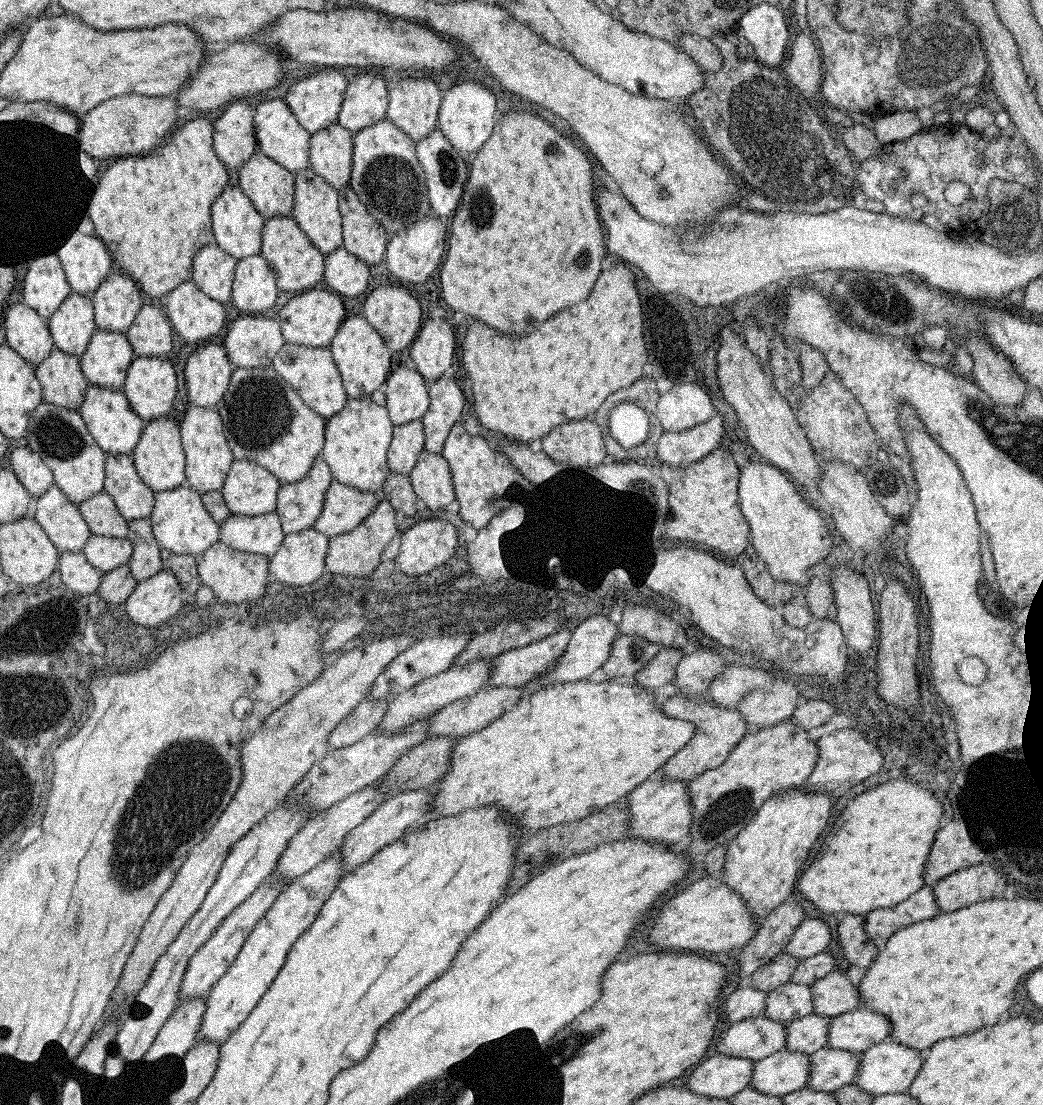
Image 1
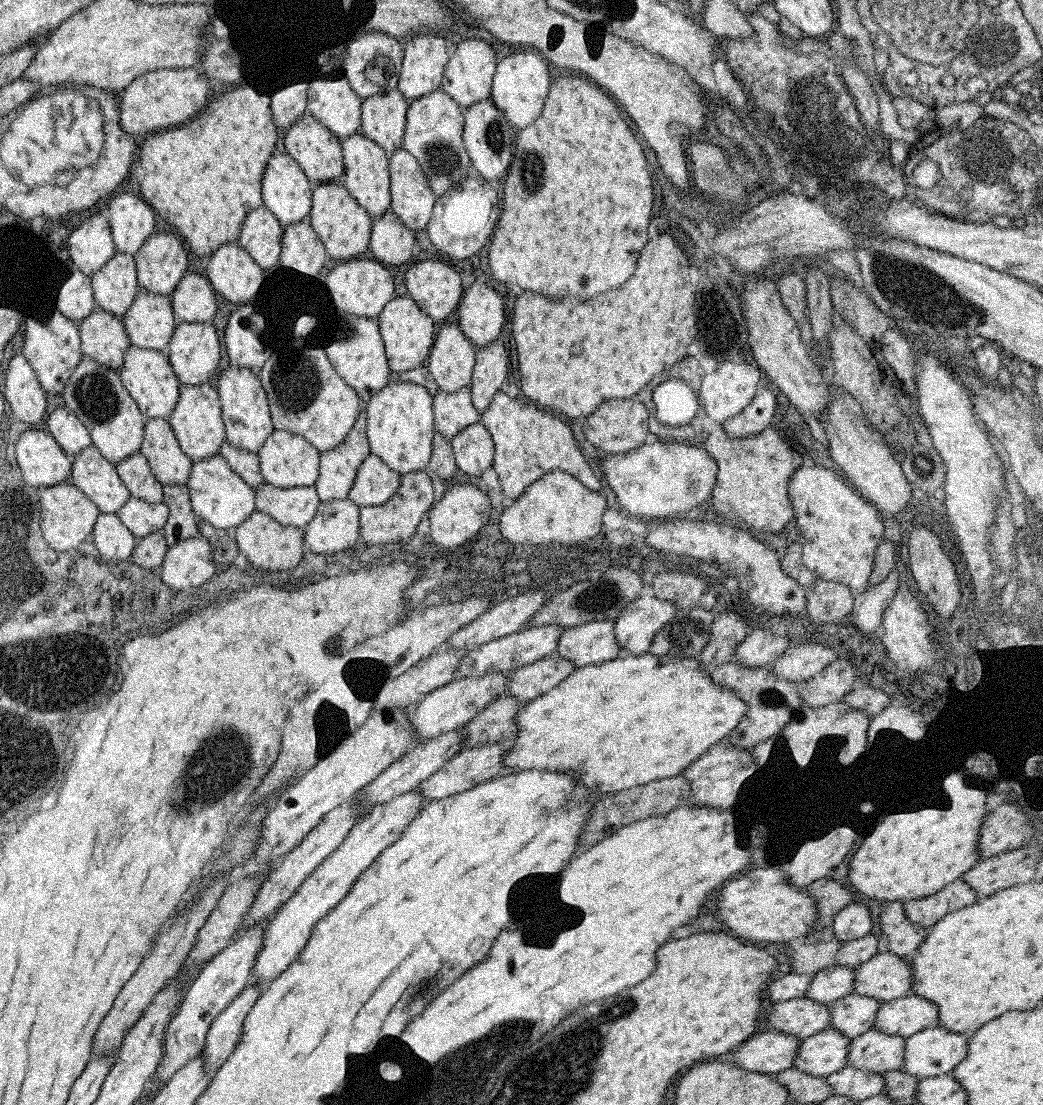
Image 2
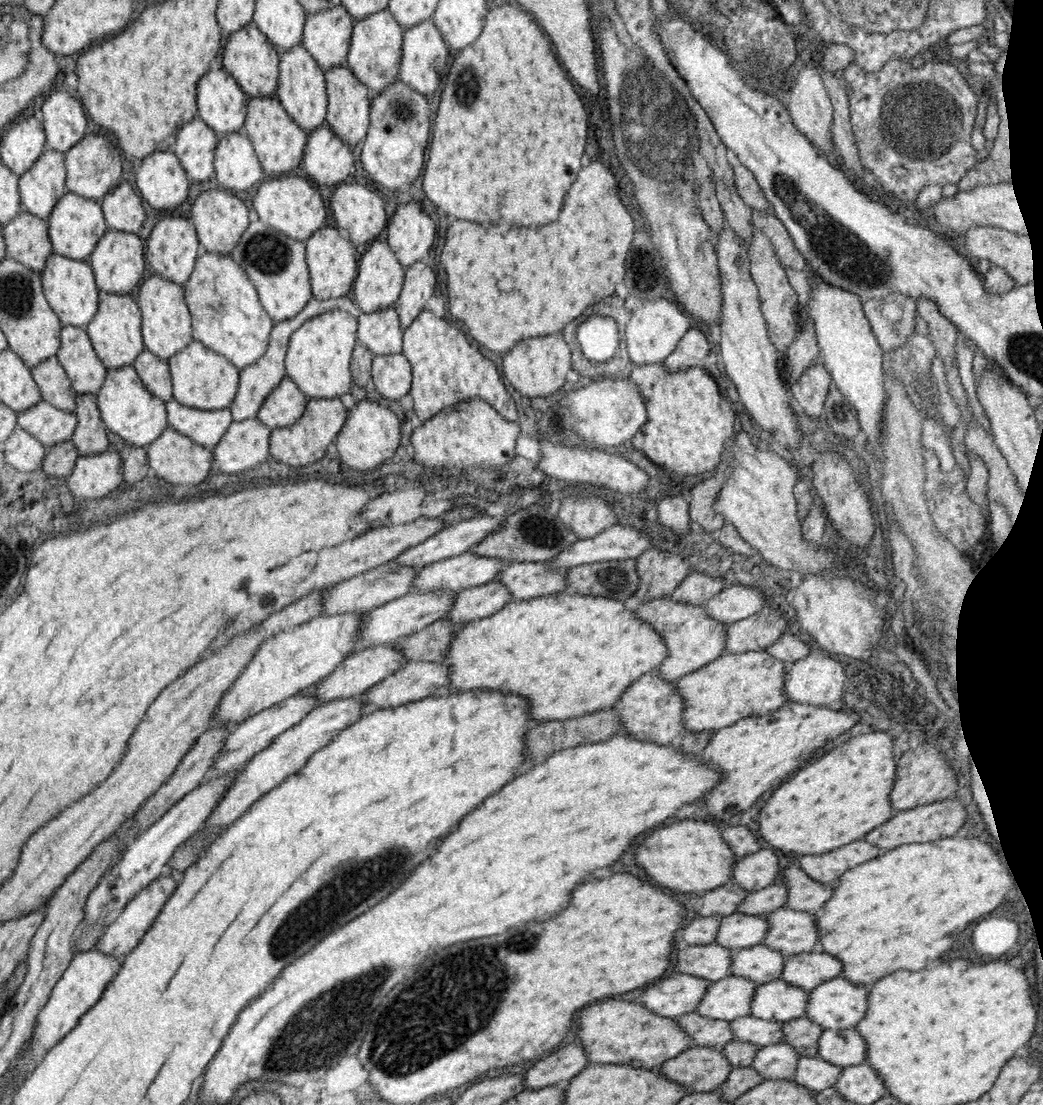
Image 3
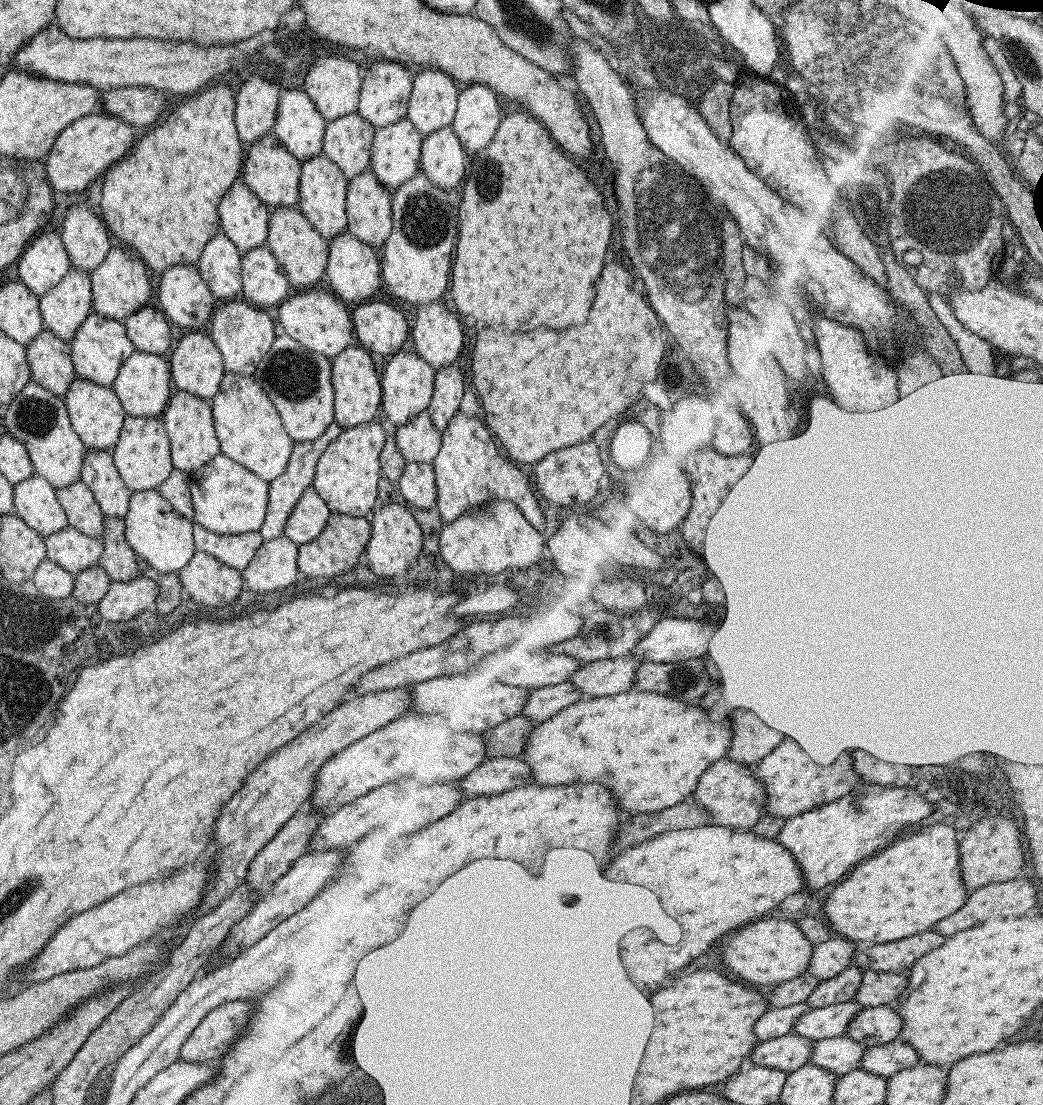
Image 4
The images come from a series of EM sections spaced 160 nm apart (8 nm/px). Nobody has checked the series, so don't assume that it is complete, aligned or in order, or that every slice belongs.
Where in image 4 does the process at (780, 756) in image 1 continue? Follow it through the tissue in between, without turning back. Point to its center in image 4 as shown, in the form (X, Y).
(798, 775)

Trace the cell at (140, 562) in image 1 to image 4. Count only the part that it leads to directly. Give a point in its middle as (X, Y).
(119, 563)

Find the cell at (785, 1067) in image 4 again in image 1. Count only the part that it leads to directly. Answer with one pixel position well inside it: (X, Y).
(755, 1038)

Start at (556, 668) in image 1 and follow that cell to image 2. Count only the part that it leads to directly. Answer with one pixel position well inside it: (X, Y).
(636, 626)

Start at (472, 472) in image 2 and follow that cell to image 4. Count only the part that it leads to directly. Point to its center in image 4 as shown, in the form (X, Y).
(417, 485)

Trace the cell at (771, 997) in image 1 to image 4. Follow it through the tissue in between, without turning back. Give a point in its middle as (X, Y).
(818, 1024)

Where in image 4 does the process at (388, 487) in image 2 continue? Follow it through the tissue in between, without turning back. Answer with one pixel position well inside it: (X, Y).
(311, 516)

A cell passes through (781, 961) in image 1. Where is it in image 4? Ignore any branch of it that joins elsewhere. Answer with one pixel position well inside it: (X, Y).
(795, 992)

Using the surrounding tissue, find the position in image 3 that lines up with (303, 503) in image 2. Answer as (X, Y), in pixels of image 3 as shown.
(220, 427)

